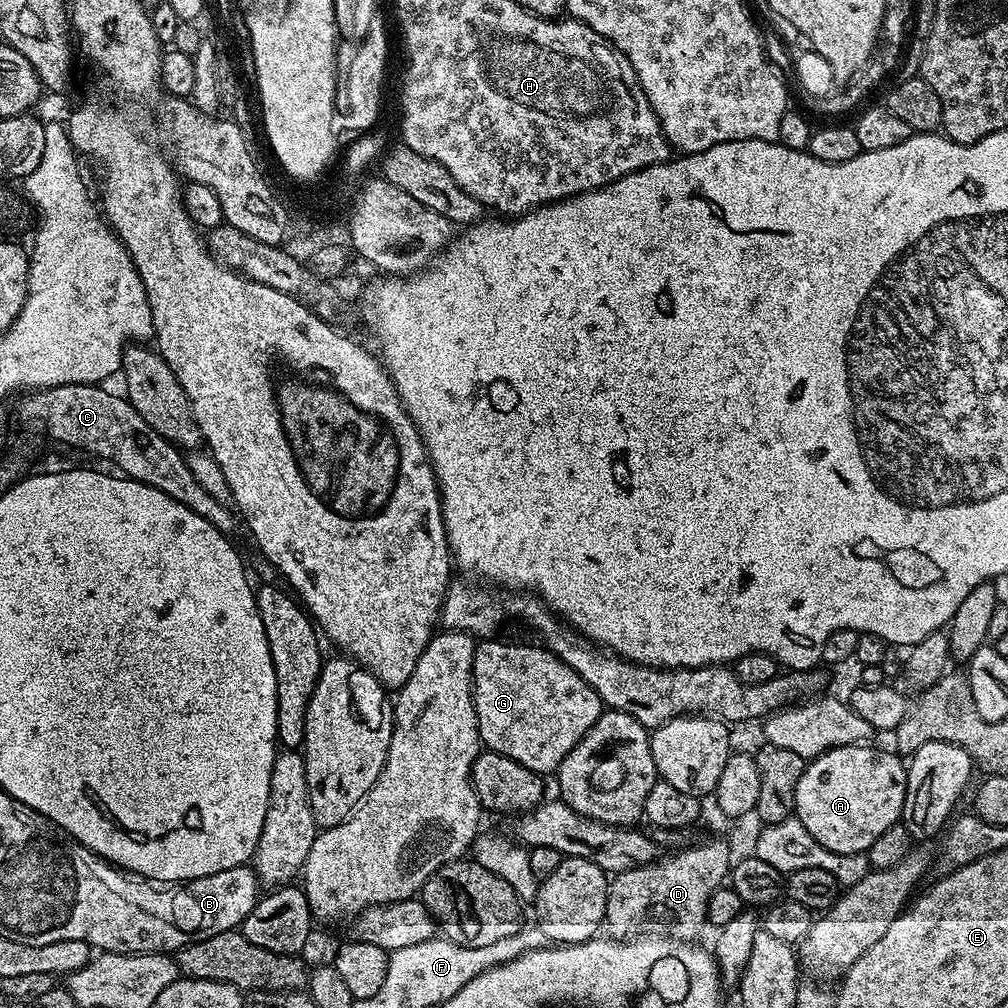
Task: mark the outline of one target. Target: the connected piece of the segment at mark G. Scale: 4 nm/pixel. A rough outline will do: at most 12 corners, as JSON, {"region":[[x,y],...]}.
{"region":[[481,639],[481,745],[555,773],[598,694],[532,644]]}

